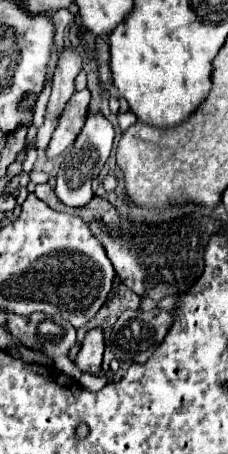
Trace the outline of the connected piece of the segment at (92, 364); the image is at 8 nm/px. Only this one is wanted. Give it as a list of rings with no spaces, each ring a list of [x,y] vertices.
[[[94,328],[86,334],[82,342],[82,350],[76,358],[76,366],[80,372],[88,372],[96,376],[102,370],[102,354],[104,354],[104,336],[100,328]]]

